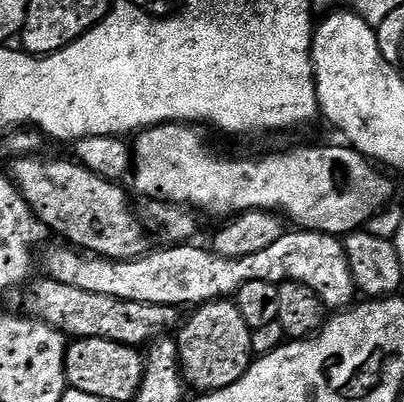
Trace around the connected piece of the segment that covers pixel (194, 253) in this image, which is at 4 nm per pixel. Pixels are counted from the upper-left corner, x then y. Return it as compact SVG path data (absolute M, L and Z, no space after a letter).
M296 228L274 240L270 248L241 258L223 258L210 248L204 247L203 250L196 245L172 244L164 248L168 250L153 249L129 262L89 256L72 248L52 250L44 258L43 273L55 282L82 288L82 292L98 292L98 296L177 308L195 308L206 302L231 299L242 284L251 284L254 280L306 284L306 288L314 288L316 297L332 312L343 312L357 301L356 281L344 255L344 244L335 234Z

